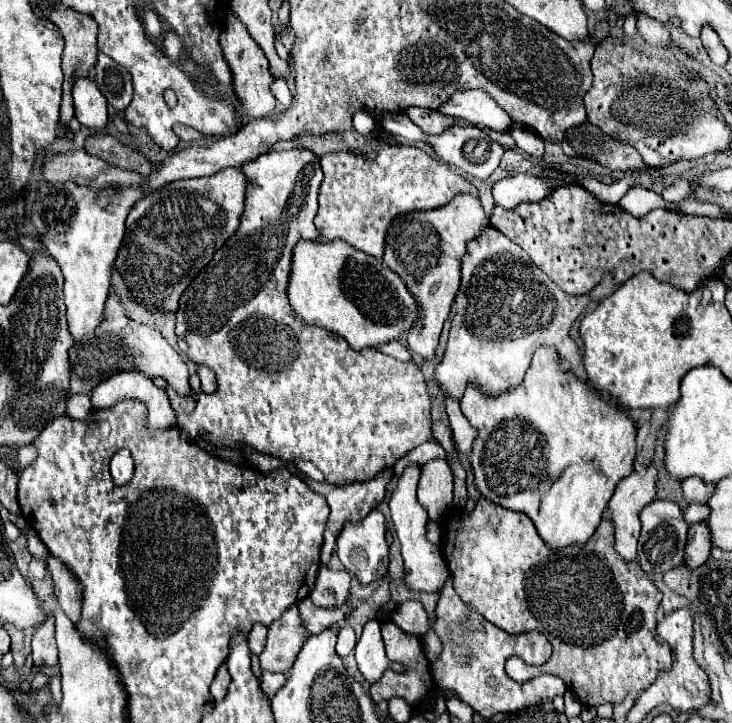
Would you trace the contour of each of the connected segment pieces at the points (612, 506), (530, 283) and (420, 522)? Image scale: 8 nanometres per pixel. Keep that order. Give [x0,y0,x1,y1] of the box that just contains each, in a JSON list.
[[609,464,657,560],[435,224,591,398],[389,464,449,592]]

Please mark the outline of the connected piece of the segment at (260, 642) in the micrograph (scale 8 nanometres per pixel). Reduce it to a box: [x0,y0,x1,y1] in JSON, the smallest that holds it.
[247,624,267,654]

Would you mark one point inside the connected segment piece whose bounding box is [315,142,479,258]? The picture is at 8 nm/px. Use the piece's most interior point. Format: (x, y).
(360, 194)

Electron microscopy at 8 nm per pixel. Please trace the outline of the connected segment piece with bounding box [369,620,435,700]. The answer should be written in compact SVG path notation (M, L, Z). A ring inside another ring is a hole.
M387 620L387 622L383 622L383 640L385 640L385 648L387 648L389 660L401 664L403 670L401 672L385 670L381 680L371 684L371 690L369 690L371 698L373 700L389 700L389 698L399 696L403 700L425 700L431 694L431 690L435 690L435 682L433 682L433 676L431 676L429 660L423 654L421 638L415 636L415 634L403 632L399 626L395 626L395 622Z

